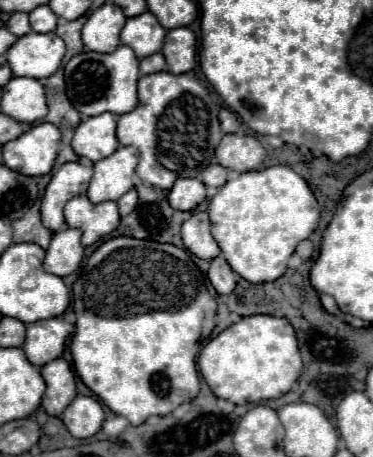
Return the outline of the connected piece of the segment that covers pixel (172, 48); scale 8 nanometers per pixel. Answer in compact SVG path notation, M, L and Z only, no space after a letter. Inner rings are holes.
M177 27L167 31L163 51L167 61L167 71L173 75L187 73L197 63L197 37L189 27Z

